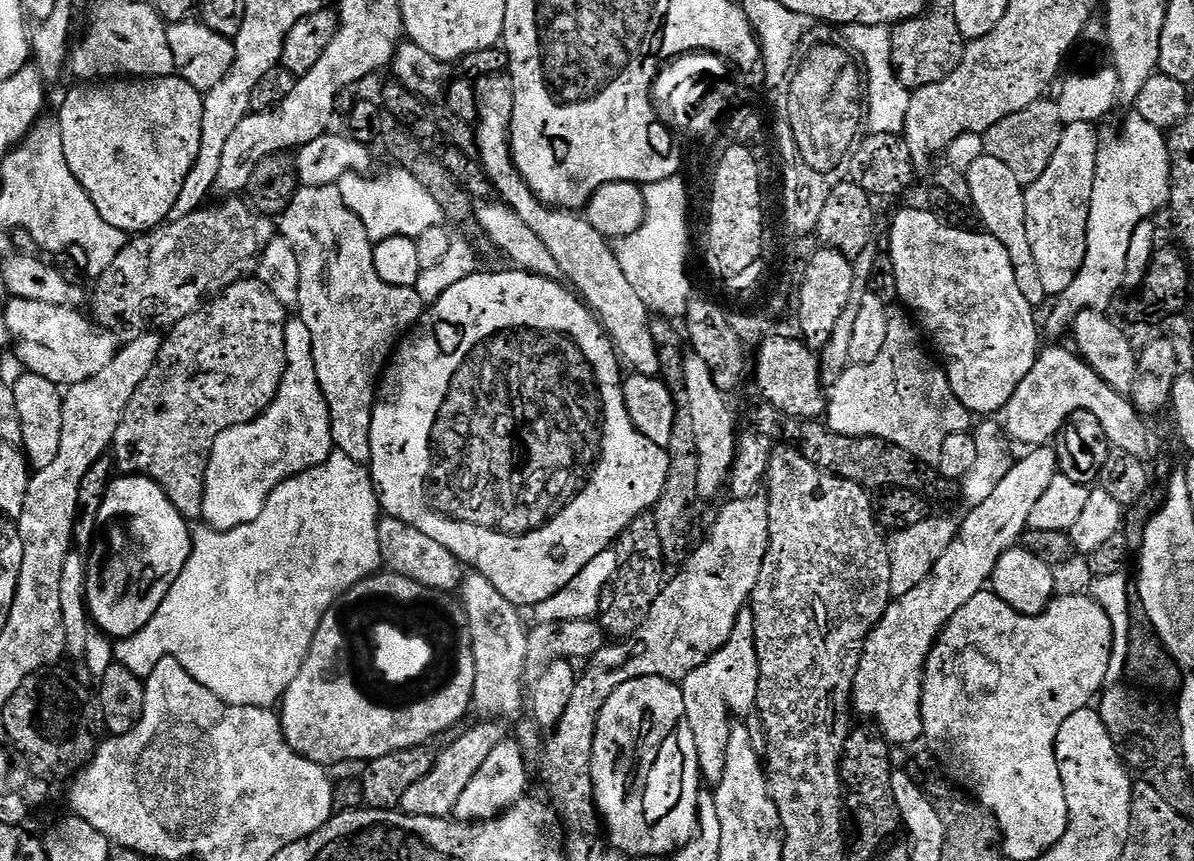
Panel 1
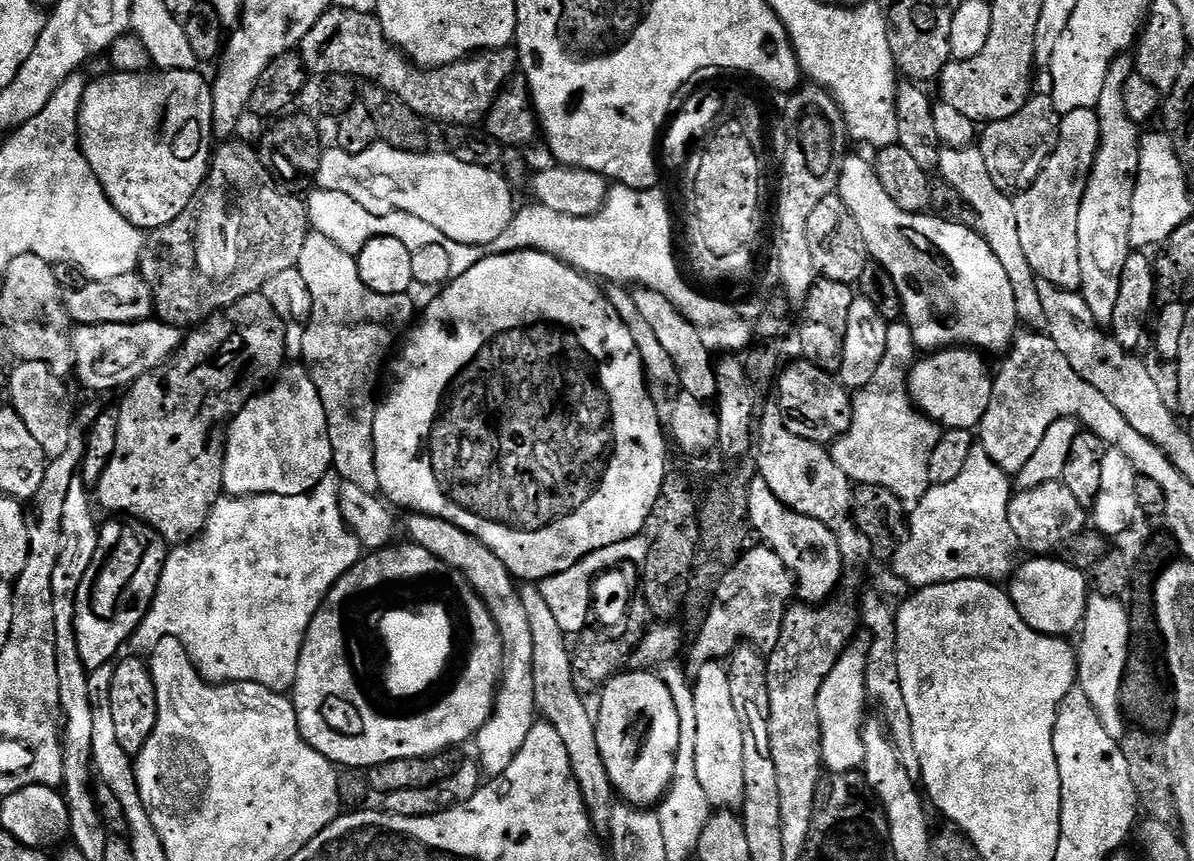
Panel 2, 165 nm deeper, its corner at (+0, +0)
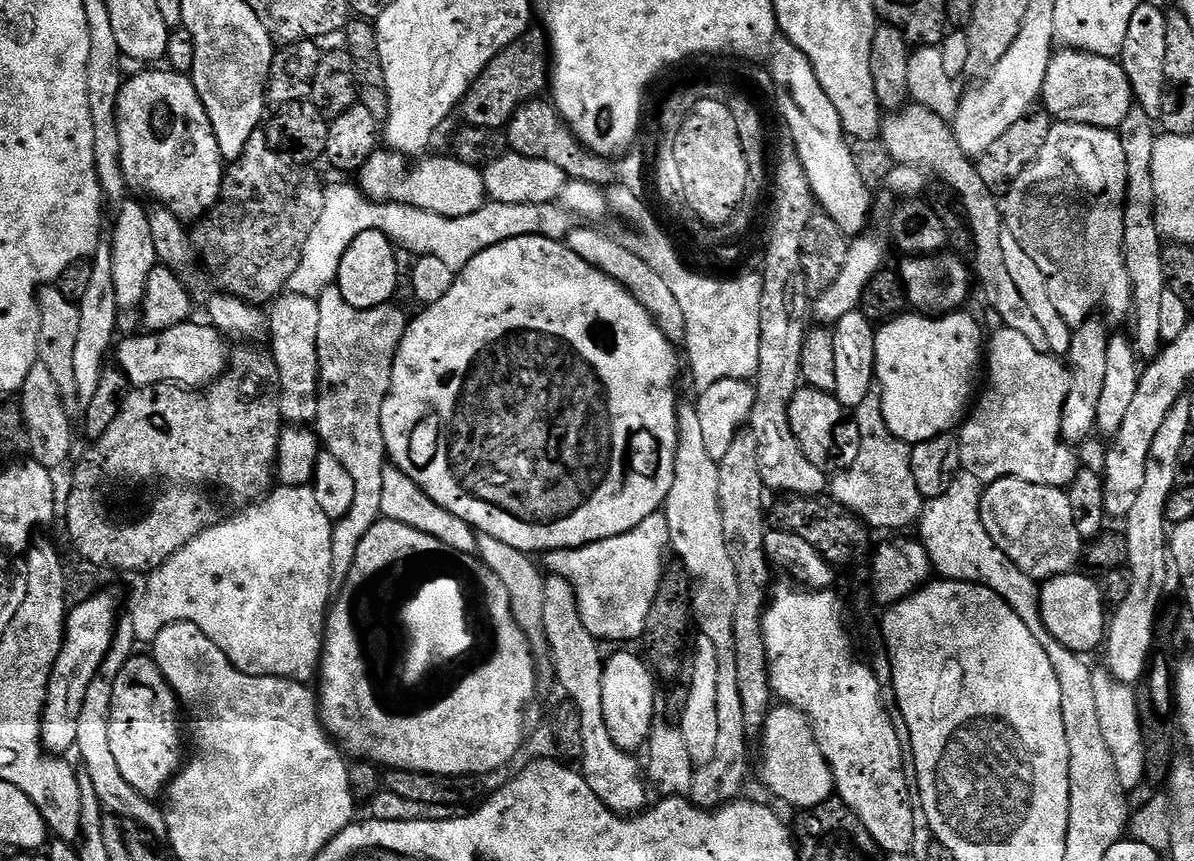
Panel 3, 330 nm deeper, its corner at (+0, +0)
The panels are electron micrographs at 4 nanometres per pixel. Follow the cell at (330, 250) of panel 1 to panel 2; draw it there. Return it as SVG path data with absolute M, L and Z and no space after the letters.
M309 231L306 246L302 246L302 258L298 267L302 278L306 278L306 286L310 286L312 295L312 316L307 322L302 338L302 360L326 410L332 447L332 467L335 475L344 484L353 484L373 494L379 493L380 483L374 450L374 418L378 403L376 383L380 380L380 367L383 366L388 351L397 347L402 333L413 323L418 311L406 295L374 294L374 290L370 290L370 286L362 282L362 274L358 274L356 257L342 250L342 246L338 246L321 232Z

